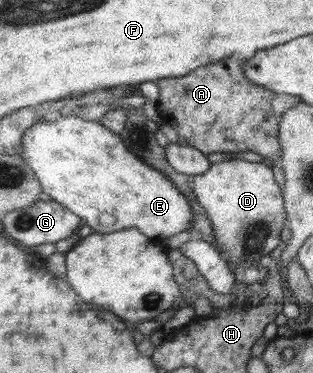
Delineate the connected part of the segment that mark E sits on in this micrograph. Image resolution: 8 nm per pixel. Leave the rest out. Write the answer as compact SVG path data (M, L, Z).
M61 116L54 122L39 120L23 136L22 158L35 172L42 190L86 222L94 233L109 234L125 229L137 229L142 235L162 241L190 231L192 212L189 200L177 186L159 170L134 154L119 134L78 116Z

